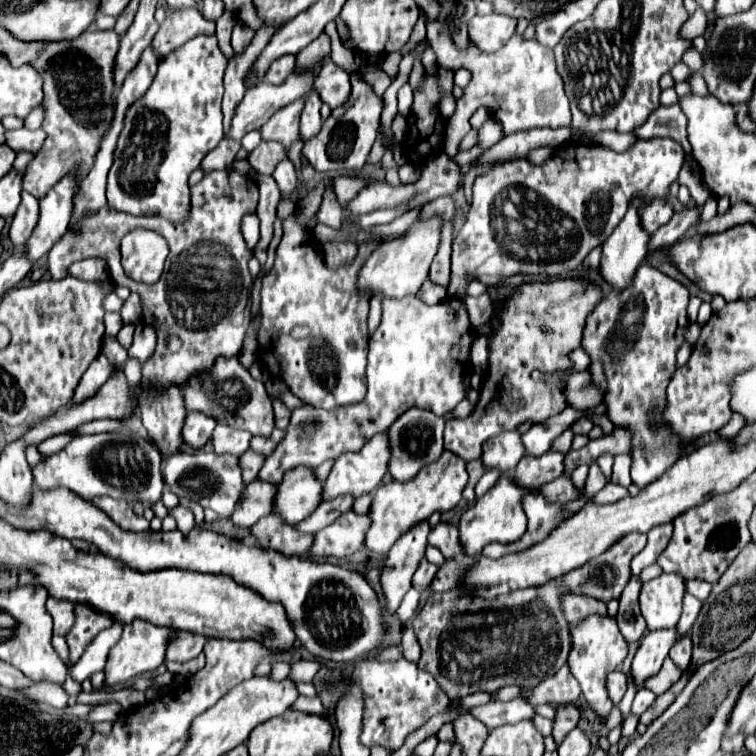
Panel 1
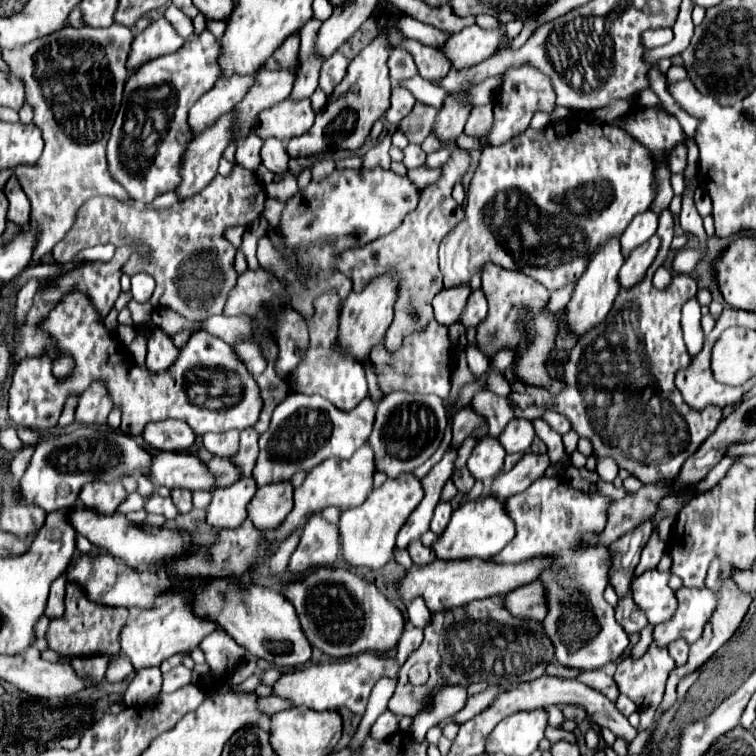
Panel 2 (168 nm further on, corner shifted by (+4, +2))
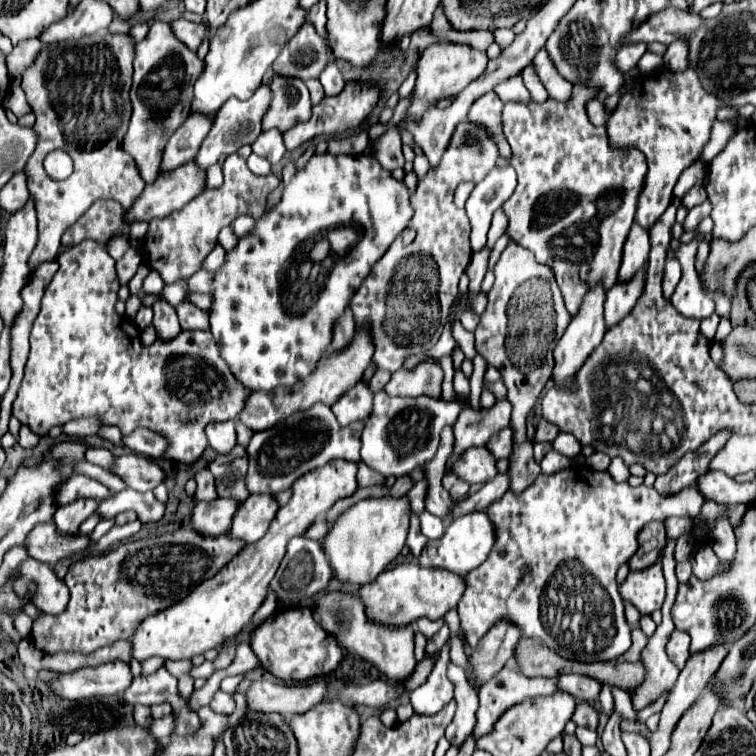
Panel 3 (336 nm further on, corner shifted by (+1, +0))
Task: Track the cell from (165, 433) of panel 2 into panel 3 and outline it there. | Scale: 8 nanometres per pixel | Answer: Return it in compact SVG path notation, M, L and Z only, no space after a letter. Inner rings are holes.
M135 429L133 433L123 435L123 445L143 457L159 459L163 455L163 449L167 449L167 439L151 433L149 429Z

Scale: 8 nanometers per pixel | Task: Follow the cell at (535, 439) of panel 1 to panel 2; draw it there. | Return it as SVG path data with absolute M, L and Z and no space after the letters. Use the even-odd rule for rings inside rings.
M512 419L498 439L504 445L506 453L528 453L534 437L536 433L528 419Z

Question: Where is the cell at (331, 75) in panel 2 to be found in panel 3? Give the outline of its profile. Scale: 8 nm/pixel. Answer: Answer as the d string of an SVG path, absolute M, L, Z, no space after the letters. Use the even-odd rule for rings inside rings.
M329 63L327 69L323 69L323 73L321 73L319 79L323 83L323 89L325 89L325 95L327 97L341 93L343 87L345 87L345 81L341 77L341 71L339 71L339 67L335 63Z

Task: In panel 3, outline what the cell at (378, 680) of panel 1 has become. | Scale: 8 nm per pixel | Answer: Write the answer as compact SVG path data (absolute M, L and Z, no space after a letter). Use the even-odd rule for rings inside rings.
M265 672L258 681L253 681L249 691L245 693L245 703L249 711L263 713L305 713L313 705L321 703L325 697L325 683L315 681L311 685L287 687L279 685L279 680L269 672Z

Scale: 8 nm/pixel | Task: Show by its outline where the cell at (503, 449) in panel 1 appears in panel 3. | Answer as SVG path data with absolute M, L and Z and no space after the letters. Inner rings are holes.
M469 447L463 457L459 457L451 465L451 471L469 485L487 483L497 475L495 459L491 457L491 453L487 453L485 447Z

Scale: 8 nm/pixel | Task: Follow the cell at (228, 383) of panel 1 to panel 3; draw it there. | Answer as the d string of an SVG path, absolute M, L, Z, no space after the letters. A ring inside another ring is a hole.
M81 241L75 247L63 249L57 261L59 271L45 289L41 311L31 329L31 349L19 395L13 401L13 415L39 435L45 435L55 425L65 425L79 417L103 419L103 425L115 425L123 435L137 427L147 427L167 437L169 447L163 453L163 459L185 465L195 463L206 449L203 448L205 427L217 419L235 419L235 413L243 409L243 397L247 397L243 385L235 381L227 363L221 359L211 333L181 331L169 341L157 339L147 347L141 343L141 329L115 311L120 283L116 261L103 245Z

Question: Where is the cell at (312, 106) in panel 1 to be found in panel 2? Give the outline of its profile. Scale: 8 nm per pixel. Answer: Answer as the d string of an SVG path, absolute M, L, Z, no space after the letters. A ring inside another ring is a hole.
M288 99L282 103L276 103L276 107L270 107L258 115L254 133L260 139L292 139L300 137L310 131L314 125L314 111L310 105L310 99L302 99L296 103L290 103Z

